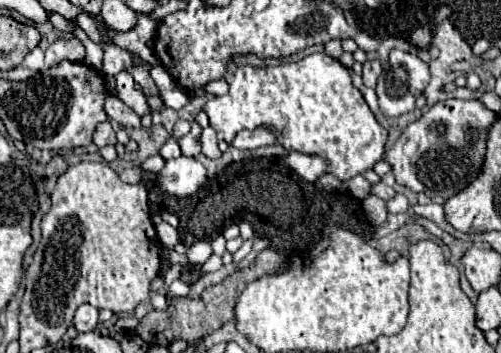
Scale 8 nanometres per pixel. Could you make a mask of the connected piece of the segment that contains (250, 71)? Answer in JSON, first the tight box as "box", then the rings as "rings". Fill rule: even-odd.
{"box":[205,53,391,181],"rings":[[[313,53],[301,61],[273,67],[237,65],[227,95],[211,97],[205,103],[205,113],[217,137],[227,143],[243,129],[271,127],[277,143],[285,149],[319,155],[327,161],[327,173],[339,181],[347,181],[373,165],[380,177],[391,171],[391,166],[381,160],[389,135],[387,129],[379,125],[359,89],[353,87],[349,69],[325,53]]]}

